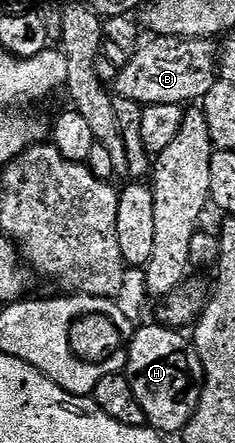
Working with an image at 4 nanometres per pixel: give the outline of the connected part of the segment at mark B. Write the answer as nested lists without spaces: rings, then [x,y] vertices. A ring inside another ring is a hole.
[[[157,36],[149,41],[141,43],[131,53],[127,66],[117,71],[114,92],[119,99],[132,100],[141,106],[158,102],[188,106],[203,101],[205,94],[218,83],[218,48],[211,39]]]

